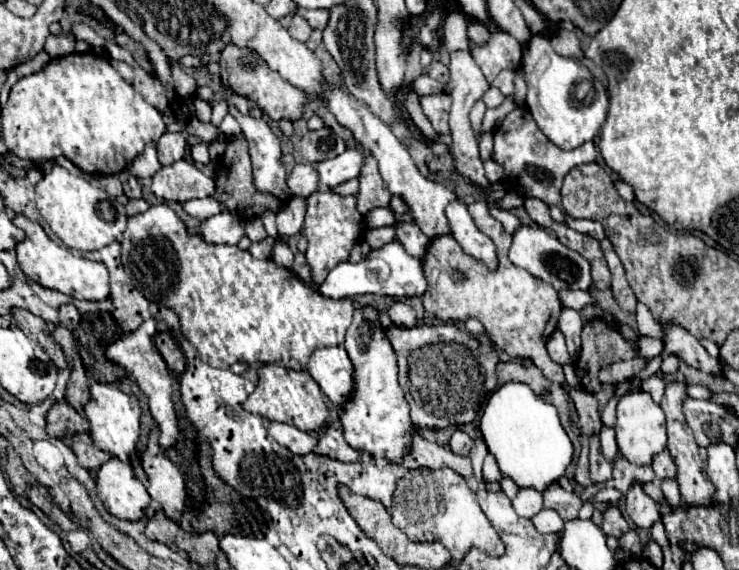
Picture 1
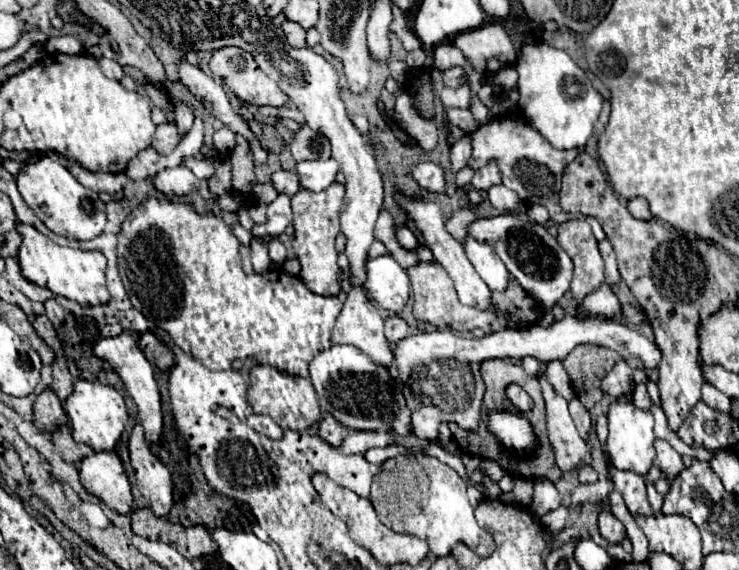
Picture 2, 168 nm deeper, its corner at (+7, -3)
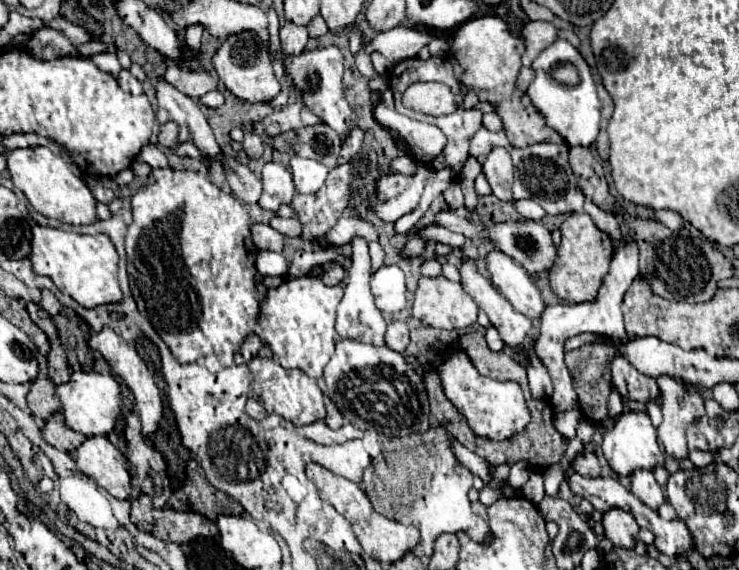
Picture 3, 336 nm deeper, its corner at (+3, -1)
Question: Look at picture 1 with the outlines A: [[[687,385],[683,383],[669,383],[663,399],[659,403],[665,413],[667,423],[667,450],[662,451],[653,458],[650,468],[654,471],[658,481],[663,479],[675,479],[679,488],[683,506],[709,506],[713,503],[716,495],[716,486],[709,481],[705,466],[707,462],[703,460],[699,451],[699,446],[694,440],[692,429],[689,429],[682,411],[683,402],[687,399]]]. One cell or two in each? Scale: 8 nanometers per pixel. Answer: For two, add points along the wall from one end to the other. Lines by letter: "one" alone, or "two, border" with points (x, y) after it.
A: two, border (667, 450), (676, 468), (675, 478)

